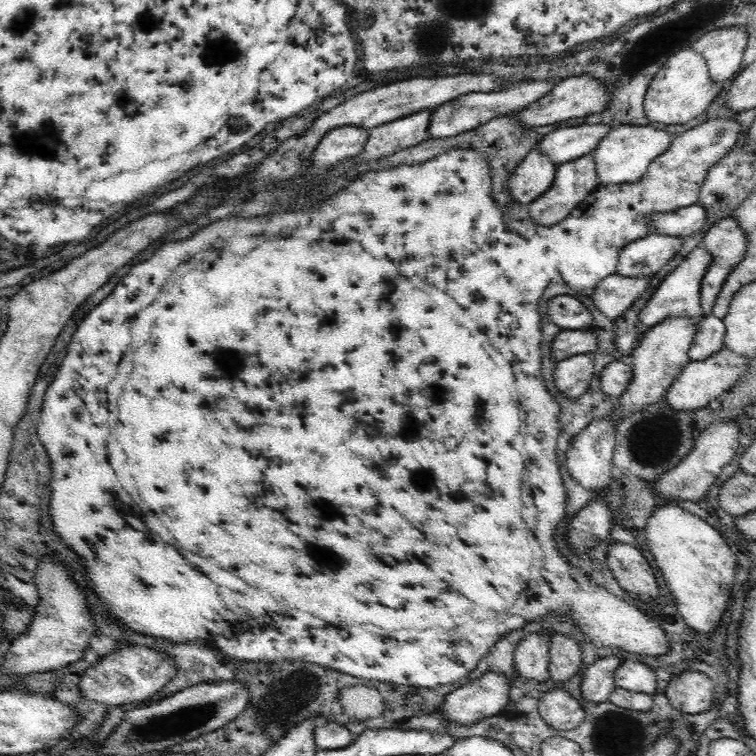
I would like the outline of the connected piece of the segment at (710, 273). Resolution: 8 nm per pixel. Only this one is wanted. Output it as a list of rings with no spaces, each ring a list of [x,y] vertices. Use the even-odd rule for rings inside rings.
[[[726,217],[716,220],[708,228],[700,245],[710,253],[710,264],[702,274],[699,294],[701,312],[709,315],[728,272],[746,254],[746,239],[736,219]]]

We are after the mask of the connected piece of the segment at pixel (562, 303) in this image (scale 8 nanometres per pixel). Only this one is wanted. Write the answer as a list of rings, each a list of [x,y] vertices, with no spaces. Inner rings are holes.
[[[558,295],[548,300],[548,319],[561,330],[583,330],[590,326],[590,313],[576,296]]]

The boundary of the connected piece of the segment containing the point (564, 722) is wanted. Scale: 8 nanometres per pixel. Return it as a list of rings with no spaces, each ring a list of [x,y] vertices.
[[[551,688],[540,696],[538,710],[541,717],[559,733],[578,728],[584,720],[583,703],[563,688]]]

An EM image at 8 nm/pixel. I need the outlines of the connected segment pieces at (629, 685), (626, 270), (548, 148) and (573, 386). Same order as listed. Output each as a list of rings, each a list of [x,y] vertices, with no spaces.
[[[624,661],[616,669],[614,680],[615,686],[634,692],[653,695],[657,690],[656,669],[640,661]]]
[[[650,233],[638,238],[619,250],[616,273],[630,278],[653,278],[674,254],[678,254],[680,246],[682,239],[670,236]]]
[[[608,125],[557,127],[540,138],[534,149],[540,151],[540,155],[546,155],[550,163],[557,167],[588,155],[610,128]]]
[[[579,354],[555,363],[554,385],[567,400],[578,400],[594,376],[594,361],[590,354]]]

